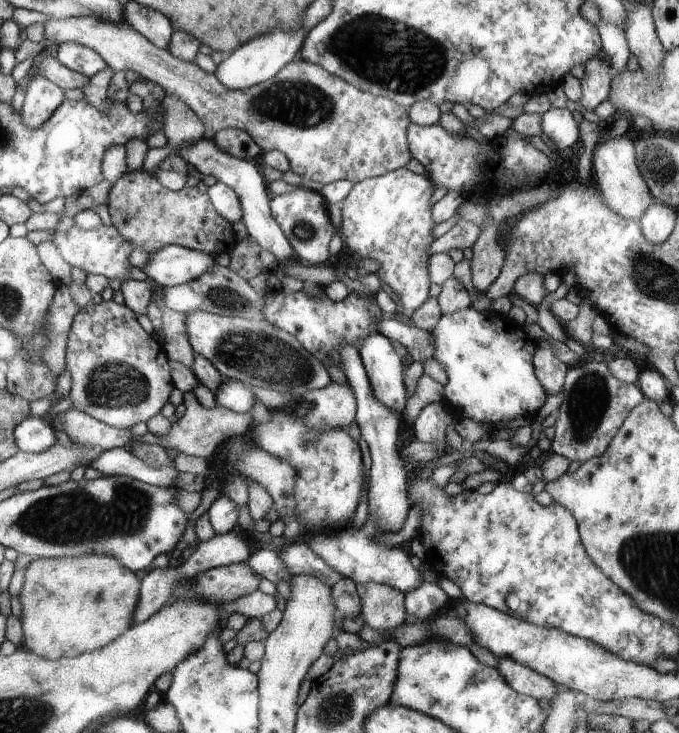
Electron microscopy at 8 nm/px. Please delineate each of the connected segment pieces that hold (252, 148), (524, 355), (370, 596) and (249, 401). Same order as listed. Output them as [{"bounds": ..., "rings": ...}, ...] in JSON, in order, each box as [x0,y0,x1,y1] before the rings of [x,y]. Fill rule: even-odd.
[{"bounds":[212,129,263,160],"rings":[[[224,129],[215,134],[212,139],[218,148],[238,158],[253,160],[262,155],[263,150],[254,142],[254,139],[242,130]]]},{"bounds":[432,306,548,440],"rings":[[[470,306],[443,314],[432,336],[434,358],[442,364],[448,379],[443,386],[443,401],[473,422],[490,424],[491,430],[484,439],[491,440],[494,430],[504,428],[500,424],[518,416],[530,420],[537,416],[548,394],[534,370],[537,343],[522,327],[496,313],[476,311]]]},{"bounds":[357,582,408,631],"rings":[[[370,582],[357,584],[361,612],[370,628],[385,631],[408,620],[405,594],[388,584]]]},{"bounds":[215,379,256,413],"rings":[[[228,379],[222,383],[222,388],[215,396],[216,407],[226,408],[236,413],[249,412],[254,406],[256,395],[250,384],[242,380]]]}]

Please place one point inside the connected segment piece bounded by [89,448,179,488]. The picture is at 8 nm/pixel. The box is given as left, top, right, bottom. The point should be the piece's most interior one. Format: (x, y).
(115, 462)

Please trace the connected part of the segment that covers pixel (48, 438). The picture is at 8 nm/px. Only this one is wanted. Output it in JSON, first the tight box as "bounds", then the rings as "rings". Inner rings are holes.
{"bounds":[14,416,56,453],"rings":[[[28,416],[14,429],[14,438],[20,451],[41,453],[50,450],[56,440],[56,430],[44,416]]]}

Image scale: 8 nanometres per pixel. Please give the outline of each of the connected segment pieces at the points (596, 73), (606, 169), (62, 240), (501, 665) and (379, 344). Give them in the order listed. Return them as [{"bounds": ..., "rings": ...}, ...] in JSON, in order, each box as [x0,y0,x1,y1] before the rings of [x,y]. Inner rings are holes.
[{"bounds":[580,56,615,110],"rings":[[[596,56],[586,62],[585,73],[581,78],[582,98],[580,98],[581,110],[595,110],[610,96],[610,85],[615,72],[601,56]]]},{"bounds":[591,133,655,222],"rings":[[[632,133],[616,136],[615,138],[608,136],[598,148],[596,147],[596,152],[593,152],[591,170],[593,183],[597,185],[597,188],[600,188],[606,206],[610,210],[614,210],[618,216],[622,216],[624,220],[636,220],[636,222],[639,222],[642,214],[650,208],[650,204],[655,202],[652,191],[649,189],[649,185],[645,181],[645,177],[641,173],[641,169],[637,163],[637,154],[634,152]]]},{"bounds":[52,225,133,282],"rings":[[[114,225],[102,226],[94,230],[83,230],[78,226],[73,226],[67,231],[54,231],[52,243],[60,250],[66,262],[72,267],[80,268],[87,274],[102,275],[108,280],[120,280],[126,282],[130,279],[130,252],[133,250],[132,244],[122,238],[120,231]]]},{"bounds":[497,658,558,703],"rings":[[[499,658],[497,669],[518,694],[528,694],[532,698],[550,703],[558,698],[558,685],[528,666],[522,666],[511,658]]]},{"bounds":[358,332,409,415],"rings":[[[376,332],[362,340],[358,352],[374,398],[400,415],[409,400],[404,372],[406,359],[398,356],[389,338]]]}]

